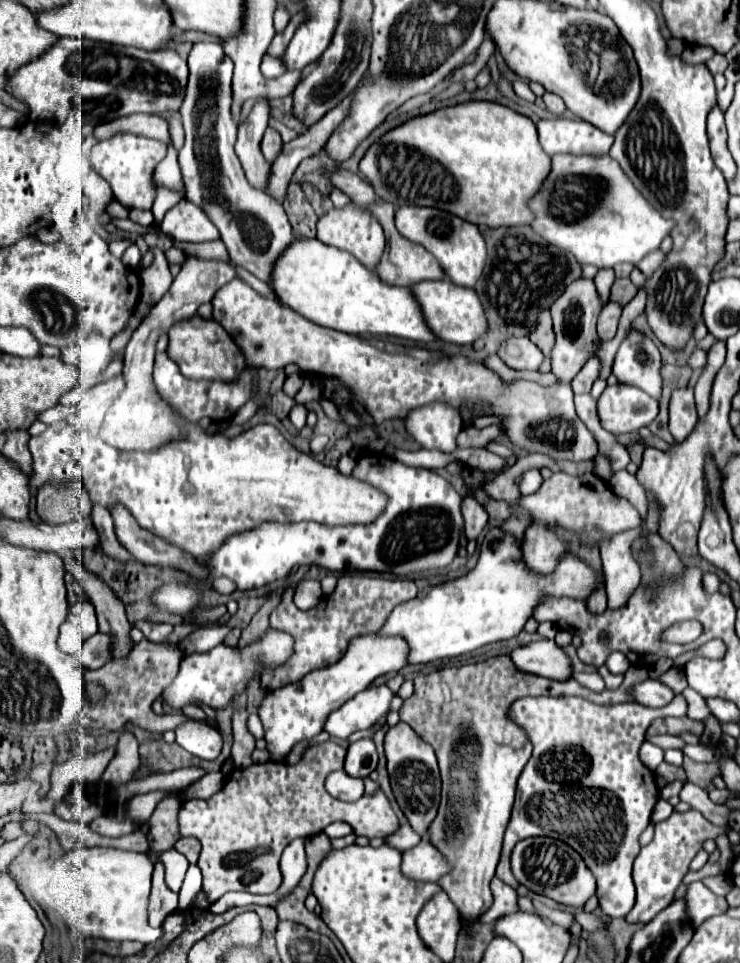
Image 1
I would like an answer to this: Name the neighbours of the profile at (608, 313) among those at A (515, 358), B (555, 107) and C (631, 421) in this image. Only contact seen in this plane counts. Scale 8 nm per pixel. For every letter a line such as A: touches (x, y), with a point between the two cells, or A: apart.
A: apart
B: apart
C: apart

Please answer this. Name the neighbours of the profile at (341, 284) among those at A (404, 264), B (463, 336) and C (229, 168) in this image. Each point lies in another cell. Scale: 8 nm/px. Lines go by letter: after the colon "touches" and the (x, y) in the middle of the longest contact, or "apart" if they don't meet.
A: touches (388, 283)
B: touches (422, 313)
C: touches (276, 257)

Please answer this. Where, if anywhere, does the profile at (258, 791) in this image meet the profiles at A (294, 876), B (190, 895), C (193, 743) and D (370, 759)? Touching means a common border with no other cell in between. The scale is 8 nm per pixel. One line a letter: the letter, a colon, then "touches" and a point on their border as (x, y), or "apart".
A: touches (281, 865)
B: touches (201, 875)
C: apart
D: touches (344, 757)

